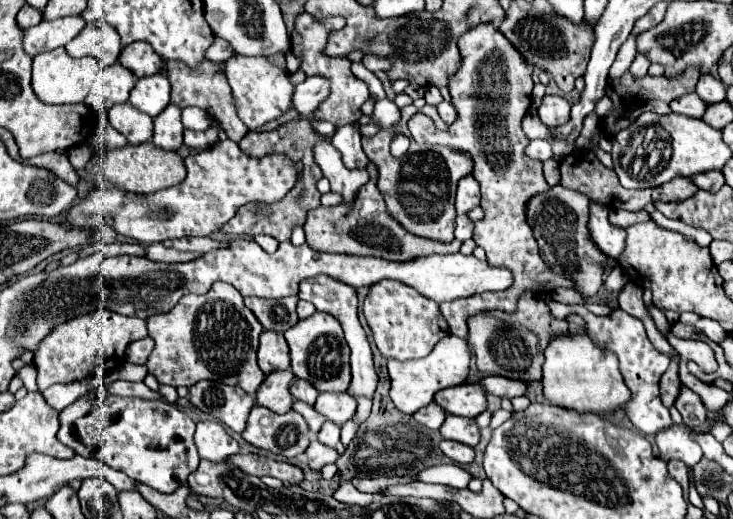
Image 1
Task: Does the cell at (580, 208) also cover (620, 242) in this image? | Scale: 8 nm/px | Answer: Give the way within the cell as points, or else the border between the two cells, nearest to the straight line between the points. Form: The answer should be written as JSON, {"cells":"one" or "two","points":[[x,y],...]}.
{"cells":"two","points":[[591,202],[589,220],[590,233],[593,237],[594,243],[598,244],[600,251],[603,251],[606,255],[609,255],[609,258]]}

